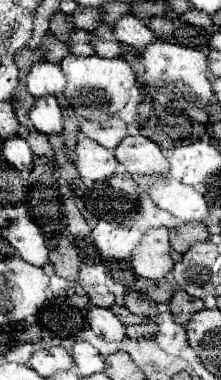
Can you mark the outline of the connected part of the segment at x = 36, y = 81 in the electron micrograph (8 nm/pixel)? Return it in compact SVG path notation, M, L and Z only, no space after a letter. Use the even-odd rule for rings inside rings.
M37 61L27 75L27 89L33 97L59 95L65 89L65 75L55 63Z

